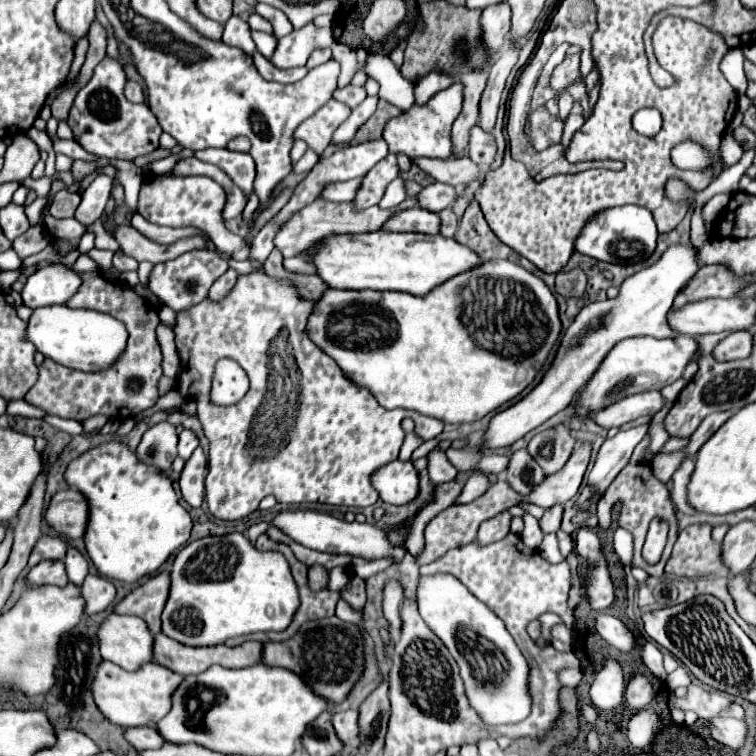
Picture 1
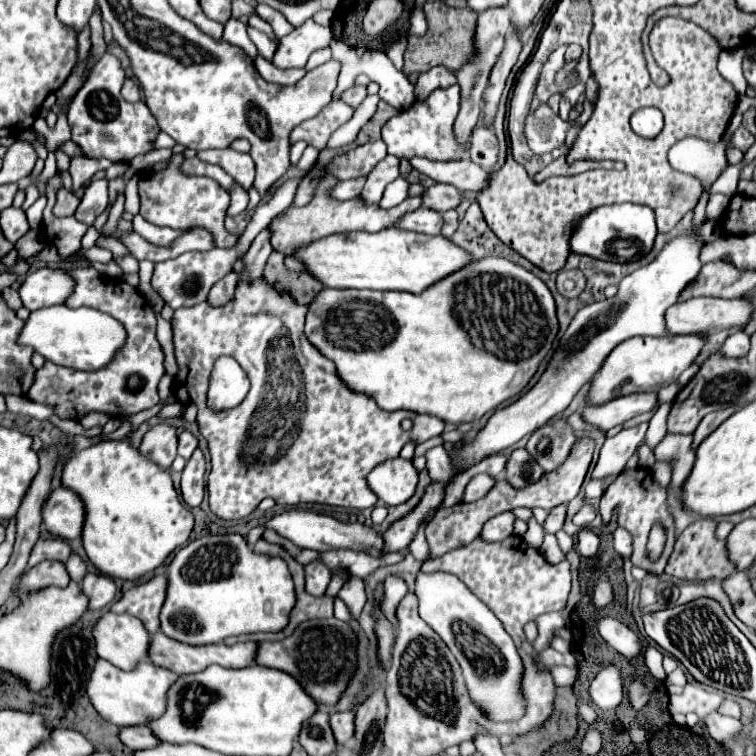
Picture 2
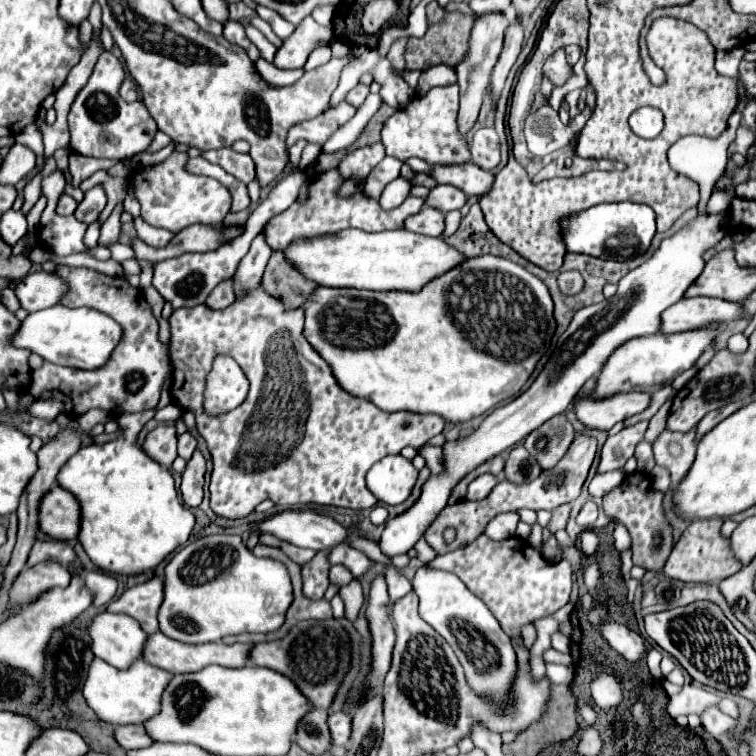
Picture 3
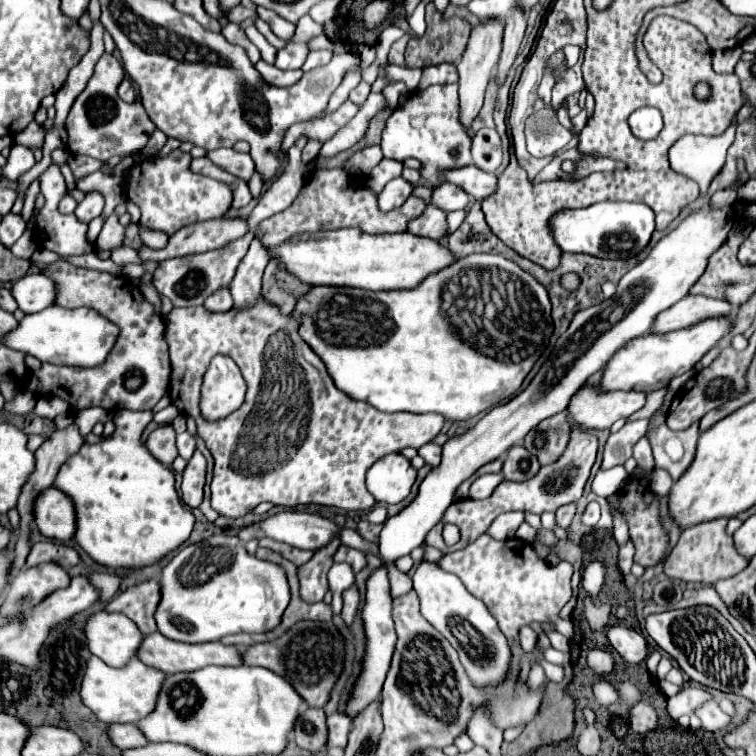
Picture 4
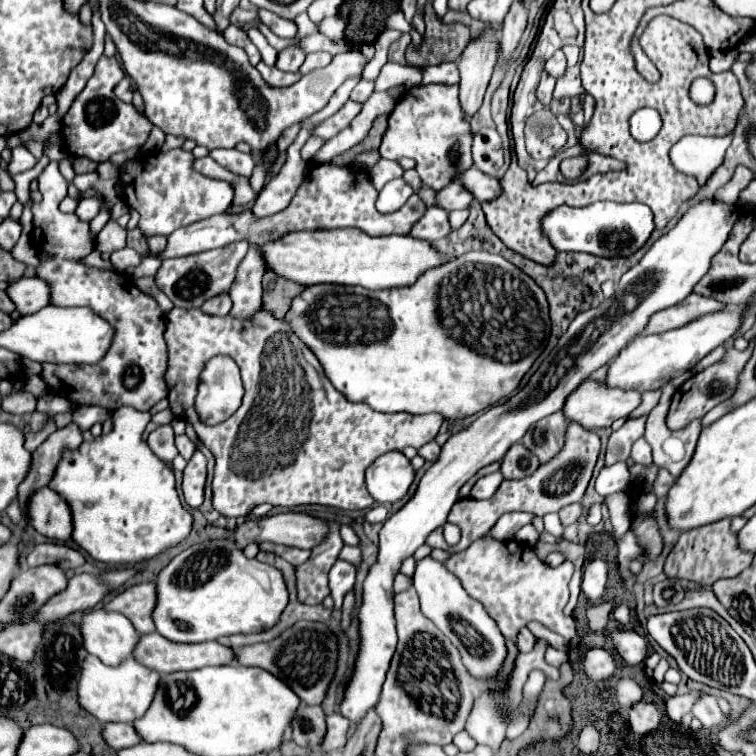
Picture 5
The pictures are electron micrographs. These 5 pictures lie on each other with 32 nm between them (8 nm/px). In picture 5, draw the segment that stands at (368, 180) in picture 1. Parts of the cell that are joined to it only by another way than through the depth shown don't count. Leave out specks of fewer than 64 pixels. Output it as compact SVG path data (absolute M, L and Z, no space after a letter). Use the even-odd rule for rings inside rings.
M380 160L372 172L370 172L370 182L376 190L382 190L386 182L394 180L394 178L400 178L402 176L402 166L398 162L392 162L392 160Z

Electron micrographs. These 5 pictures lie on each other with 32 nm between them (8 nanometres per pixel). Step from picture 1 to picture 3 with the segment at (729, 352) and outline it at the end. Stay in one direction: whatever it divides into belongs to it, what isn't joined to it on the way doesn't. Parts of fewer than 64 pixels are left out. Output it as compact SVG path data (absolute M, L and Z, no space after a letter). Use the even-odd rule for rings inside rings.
M734 334L728 344L726 344L726 350L732 352L732 354L742 354L748 350L748 338L744 334Z

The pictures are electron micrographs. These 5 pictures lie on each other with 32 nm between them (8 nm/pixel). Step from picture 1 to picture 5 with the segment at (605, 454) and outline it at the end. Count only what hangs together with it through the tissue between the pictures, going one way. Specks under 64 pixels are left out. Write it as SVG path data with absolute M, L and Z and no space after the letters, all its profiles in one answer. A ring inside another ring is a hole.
M628 418L620 430L612 432L608 446L606 446L606 458L604 458L606 464L604 466L612 466L616 462L628 460L632 444L640 436L644 436L644 430L646 430L646 418Z

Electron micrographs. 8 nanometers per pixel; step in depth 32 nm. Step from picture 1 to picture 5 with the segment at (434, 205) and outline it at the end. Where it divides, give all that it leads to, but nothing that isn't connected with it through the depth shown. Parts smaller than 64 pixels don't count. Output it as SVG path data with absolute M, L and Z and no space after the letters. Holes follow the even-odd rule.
M450 182L448 186L444 186L442 190L436 192L436 206L444 208L446 212L452 212L452 210L464 210L472 204L472 194L466 192L464 188L460 188L460 184L456 182Z

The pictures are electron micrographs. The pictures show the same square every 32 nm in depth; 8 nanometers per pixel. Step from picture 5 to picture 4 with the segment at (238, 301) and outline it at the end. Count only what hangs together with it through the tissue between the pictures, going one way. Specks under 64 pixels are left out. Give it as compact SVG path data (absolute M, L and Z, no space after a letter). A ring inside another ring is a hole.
M258 238L252 240L248 254L242 258L236 276L230 284L234 304L246 304L248 300L254 302L260 296L260 282L262 282L262 272L270 260L270 250L266 250L264 244L260 244Z

